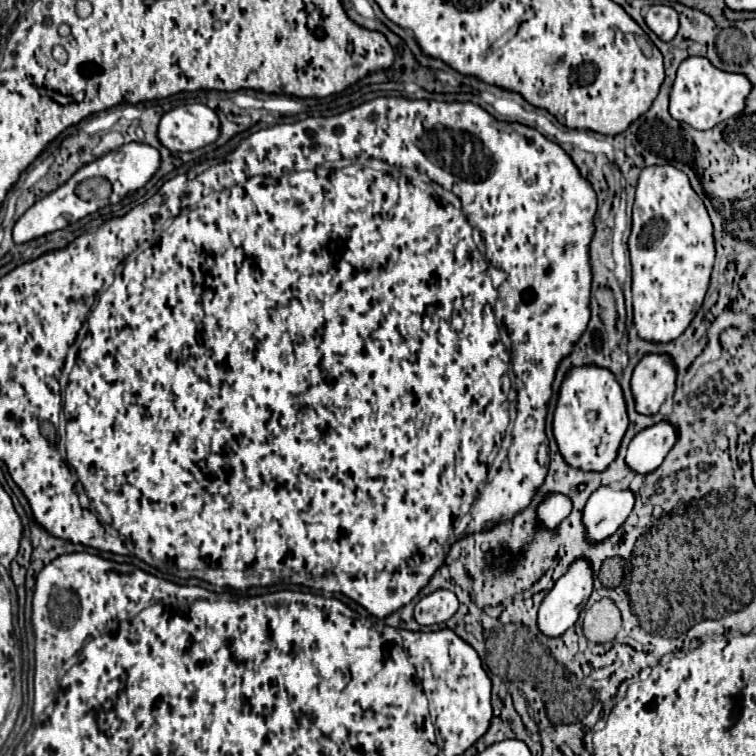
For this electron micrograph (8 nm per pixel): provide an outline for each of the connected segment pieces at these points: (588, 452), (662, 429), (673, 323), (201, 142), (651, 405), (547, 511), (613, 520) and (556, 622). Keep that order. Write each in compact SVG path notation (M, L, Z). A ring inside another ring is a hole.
M573 368L561 384L553 416L553 434L565 462L579 470L605 470L617 456L621 438L629 426L623 390L617 376L605 368Z
M659 422L657 426L645 428L631 440L625 464L637 474L655 472L661 466L667 452L673 448L675 440L677 434L673 426L669 426L669 422Z
M649 166L641 172L633 204L629 254L633 266L633 324L637 334L647 342L673 342L701 308L715 260L713 224L705 204L697 198L681 170L673 166Z
M187 104L167 112L159 124L159 140L171 152L193 152L219 138L219 116L203 104Z
M647 354L635 368L631 392L635 410L645 416L659 412L661 404L675 392L675 366L665 354Z
M551 494L545 502L539 504L537 516L543 522L545 528L555 528L559 526L571 512L571 502L563 494Z
M605 486L595 490L583 508L585 540L589 544L597 544L613 536L629 516L633 504L635 498L629 490L613 492Z
M585 560L573 562L573 566L569 566L567 574L561 576L555 582L553 590L543 598L543 602L539 606L539 612L537 612L539 630L549 638L561 636L567 628L571 628L577 622L581 610L585 608L585 604L587 604L587 600L591 596L591 590L593 590L593 570L591 570L589 562L585 562Z

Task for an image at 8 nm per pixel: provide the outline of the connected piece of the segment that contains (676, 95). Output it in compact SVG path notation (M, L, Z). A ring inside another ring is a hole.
M693 56L681 62L673 90L669 96L669 112L677 122L685 122L697 130L709 130L723 120L739 114L745 106L745 98L751 86L749 80L741 74L729 74L715 68L707 58Z

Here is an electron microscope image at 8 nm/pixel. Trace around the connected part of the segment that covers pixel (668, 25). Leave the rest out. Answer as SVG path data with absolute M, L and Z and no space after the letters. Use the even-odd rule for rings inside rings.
M651 6L649 12L645 14L645 24L663 40L669 42L671 38L675 38L677 28L679 28L679 18L677 12L671 6Z

